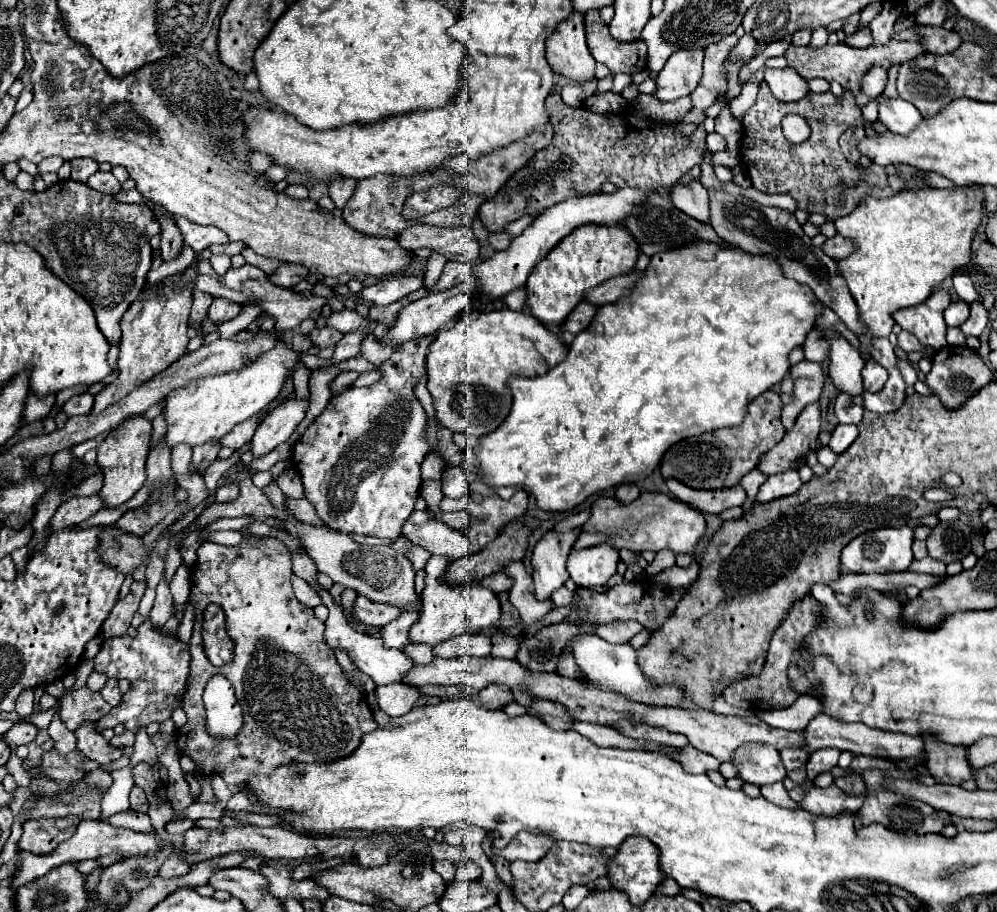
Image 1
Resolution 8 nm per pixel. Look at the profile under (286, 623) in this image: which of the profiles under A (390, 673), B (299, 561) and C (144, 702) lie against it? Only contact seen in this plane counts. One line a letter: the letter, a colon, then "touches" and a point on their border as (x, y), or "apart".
A: touches (325, 639)
B: touches (291, 562)
C: touches (188, 674)

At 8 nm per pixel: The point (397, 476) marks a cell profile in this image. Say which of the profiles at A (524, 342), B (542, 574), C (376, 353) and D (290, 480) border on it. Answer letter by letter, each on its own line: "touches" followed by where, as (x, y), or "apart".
A: touches (426, 355)
B: apart
C: touches (388, 358)
D: touches (300, 479)

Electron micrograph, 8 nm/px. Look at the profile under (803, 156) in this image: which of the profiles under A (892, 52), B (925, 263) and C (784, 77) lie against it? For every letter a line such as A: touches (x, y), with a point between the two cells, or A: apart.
A: touches (851, 94)
B: touches (879, 198)
C: touches (779, 99)

